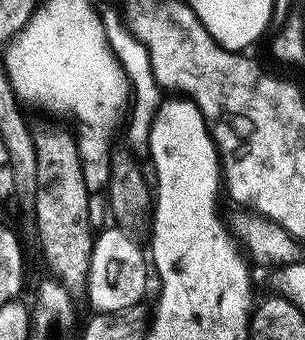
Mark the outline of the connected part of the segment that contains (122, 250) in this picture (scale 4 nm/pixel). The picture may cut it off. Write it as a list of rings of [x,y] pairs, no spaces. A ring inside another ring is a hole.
[[[119,229],[104,231],[95,236],[92,245],[92,260],[88,270],[86,292],[95,310],[100,313],[123,313],[135,308],[148,287],[148,267],[146,255],[140,252],[141,244],[131,235]],[[144,259],[145,263],[144,264]]]

